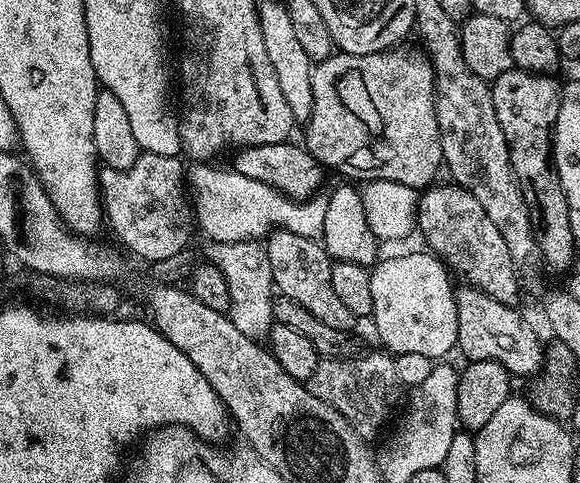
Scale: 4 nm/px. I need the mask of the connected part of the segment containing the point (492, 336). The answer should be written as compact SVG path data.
M460 285L455 290L457 306L457 350L464 354L464 359L472 362L493 360L500 362L512 376L527 374L534 376L545 365L545 346L535 335L535 330L522 318L514 306L506 306L484 290L475 286Z

